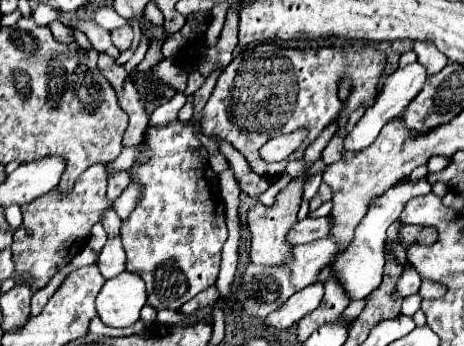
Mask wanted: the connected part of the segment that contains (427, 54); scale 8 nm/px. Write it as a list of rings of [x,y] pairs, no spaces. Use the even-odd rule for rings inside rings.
[[[414,41],[414,51],[418,53],[418,63],[426,67],[428,75],[440,73],[444,69],[444,65],[448,65],[448,57],[442,55],[434,45],[430,43],[422,43],[422,41]]]

